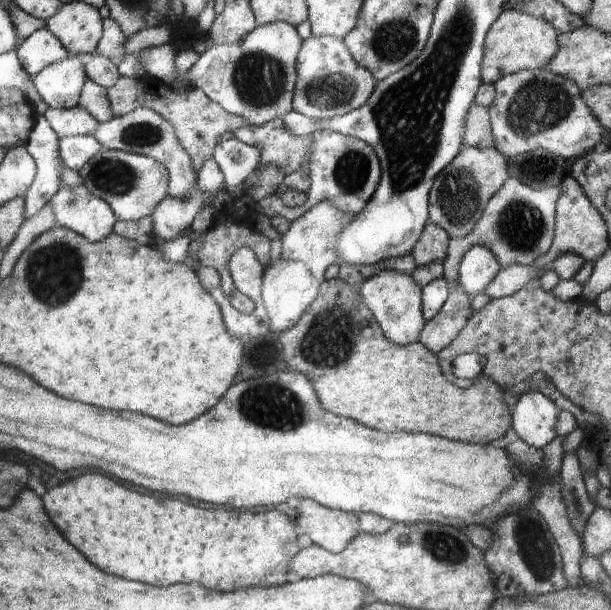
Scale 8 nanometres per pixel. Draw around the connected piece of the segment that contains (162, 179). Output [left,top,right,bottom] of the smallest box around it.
[79,148,169,221]

